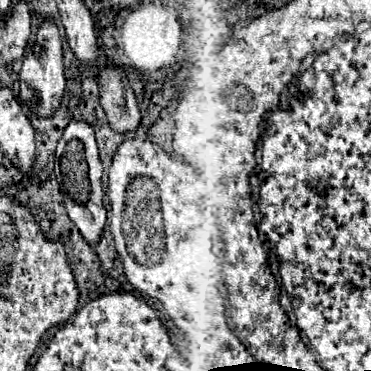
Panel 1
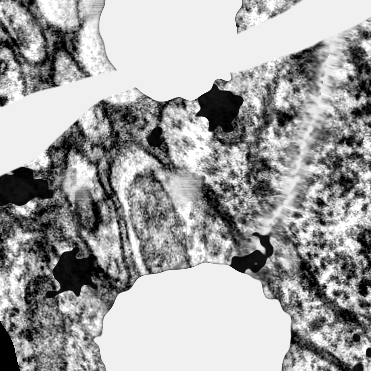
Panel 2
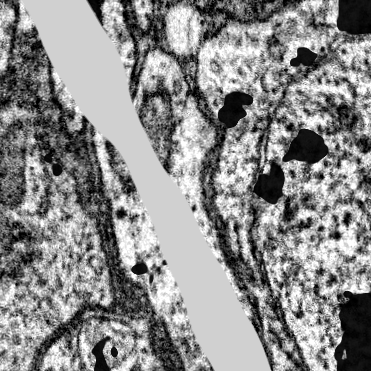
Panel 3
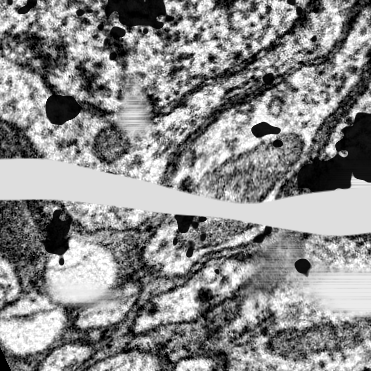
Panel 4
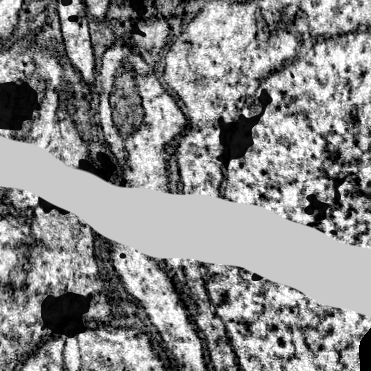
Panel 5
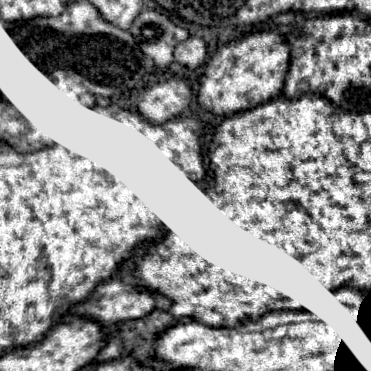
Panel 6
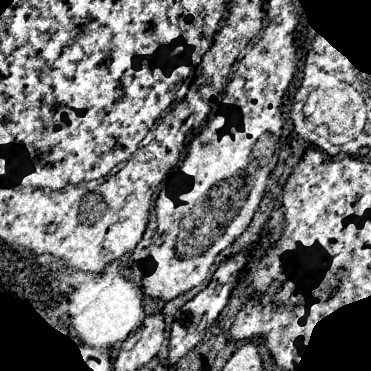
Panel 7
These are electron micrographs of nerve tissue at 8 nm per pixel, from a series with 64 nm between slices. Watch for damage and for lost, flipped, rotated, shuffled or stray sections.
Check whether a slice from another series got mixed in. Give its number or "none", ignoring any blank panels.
6

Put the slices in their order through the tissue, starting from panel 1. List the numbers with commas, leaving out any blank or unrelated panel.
1, 2, 4, 7, 3, 5

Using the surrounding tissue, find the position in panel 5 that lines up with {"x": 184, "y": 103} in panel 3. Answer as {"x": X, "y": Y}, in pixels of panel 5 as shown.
{"x": 154, "y": 100}

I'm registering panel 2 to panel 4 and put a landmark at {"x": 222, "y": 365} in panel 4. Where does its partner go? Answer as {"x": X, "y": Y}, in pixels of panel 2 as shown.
{"x": 24, "y": 214}

